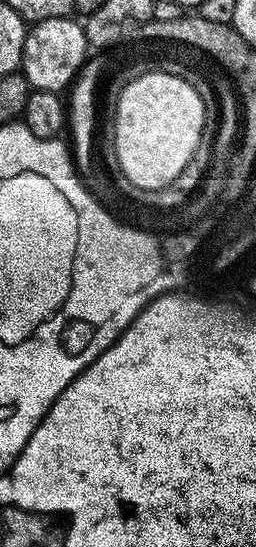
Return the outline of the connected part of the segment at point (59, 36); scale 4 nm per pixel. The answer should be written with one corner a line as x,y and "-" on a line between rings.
54,17
41,23
31,24
27,28
19,70
22,72
24,78
28,80
29,88
38,91
54,91
57,93
71,88
72,80
75,79
76,75
80,72
80,68
84,66
90,55
90,48
84,36
83,26
79,22
75,23
74,20
75,18
72,17
67,19

